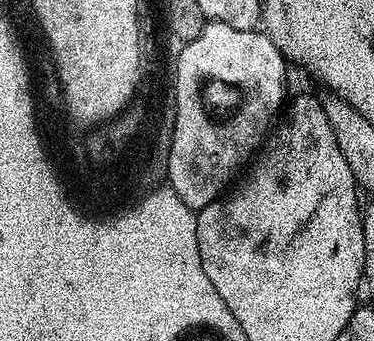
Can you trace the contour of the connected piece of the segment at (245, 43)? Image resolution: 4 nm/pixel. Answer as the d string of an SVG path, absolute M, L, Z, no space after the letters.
M206 21L197 42L180 53L176 64L179 70L177 106L171 112L171 116L177 119L177 135L170 137L165 174L167 184L188 210L196 212L211 204L238 177L237 169L258 153L286 101L285 66L286 58L268 34L260 29L231 28L231 24L222 22Z

